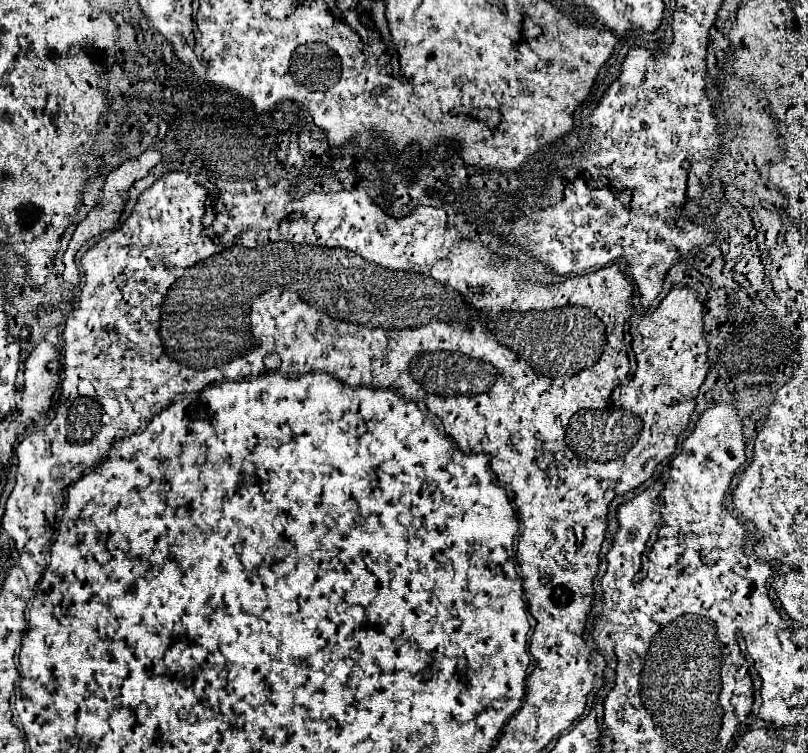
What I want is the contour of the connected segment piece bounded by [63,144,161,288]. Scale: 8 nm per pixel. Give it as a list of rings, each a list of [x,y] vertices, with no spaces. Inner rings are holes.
[[[153,144],[151,148],[143,150],[137,158],[125,160],[119,168],[115,168],[115,170],[109,174],[109,178],[107,178],[107,182],[105,182],[105,186],[103,186],[103,200],[101,200],[99,206],[95,206],[95,210],[91,210],[89,216],[77,226],[77,230],[75,230],[71,242],[69,242],[67,252],[65,252],[63,256],[65,265],[63,279],[71,288],[77,288],[81,283],[77,264],[75,264],[75,260],[73,260],[75,254],[77,254],[77,250],[83,246],[83,242],[87,242],[89,238],[93,238],[95,234],[99,234],[99,232],[103,232],[103,230],[107,230],[107,228],[113,228],[113,226],[117,224],[117,220],[119,220],[119,216],[121,216],[121,212],[123,212],[123,208],[125,208],[125,202],[127,202],[127,194],[129,194],[131,184],[133,184],[135,180],[139,180],[139,178],[145,178],[145,176],[149,174],[149,170],[151,170],[159,160],[161,160],[161,148]]]

